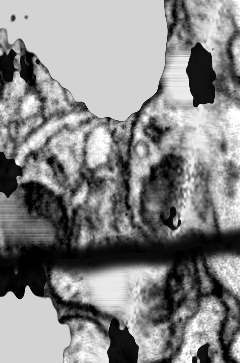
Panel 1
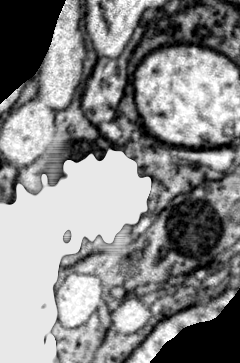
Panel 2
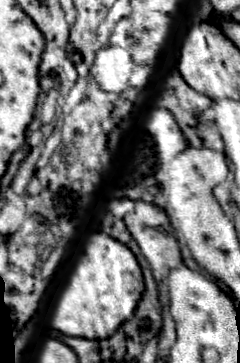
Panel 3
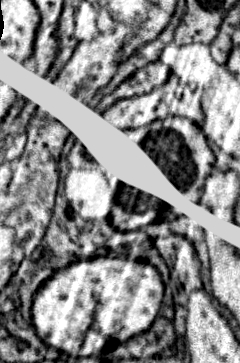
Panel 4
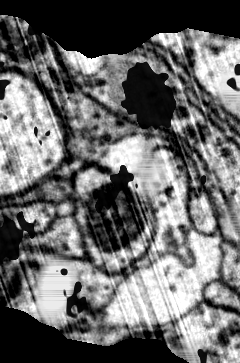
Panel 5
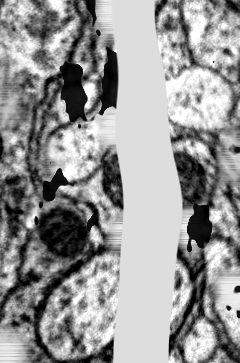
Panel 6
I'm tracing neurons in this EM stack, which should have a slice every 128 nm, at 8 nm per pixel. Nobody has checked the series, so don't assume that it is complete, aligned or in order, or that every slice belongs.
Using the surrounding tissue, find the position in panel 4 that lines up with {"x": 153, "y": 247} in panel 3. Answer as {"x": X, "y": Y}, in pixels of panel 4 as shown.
{"x": 181, "y": 264}

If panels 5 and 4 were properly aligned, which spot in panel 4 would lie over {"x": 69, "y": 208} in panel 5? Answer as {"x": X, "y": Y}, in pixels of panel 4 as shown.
{"x": 154, "y": 229}

